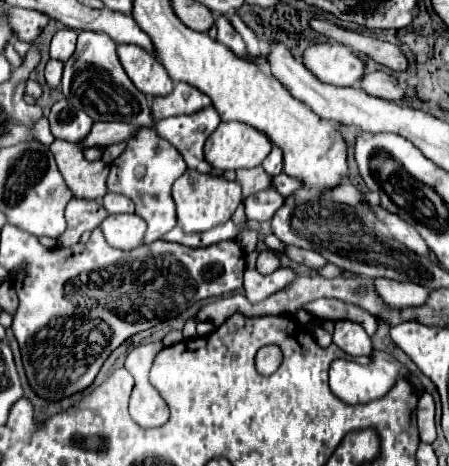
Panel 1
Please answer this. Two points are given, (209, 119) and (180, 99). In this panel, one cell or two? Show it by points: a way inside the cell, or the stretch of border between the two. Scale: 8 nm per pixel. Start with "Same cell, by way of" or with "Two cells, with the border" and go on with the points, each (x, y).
Two cells, with the border (156, 121), (159, 121), (163, 118), (170, 118), (171, 116), (194, 114), (195, 112), (200, 112), (203, 108), (212, 105)

